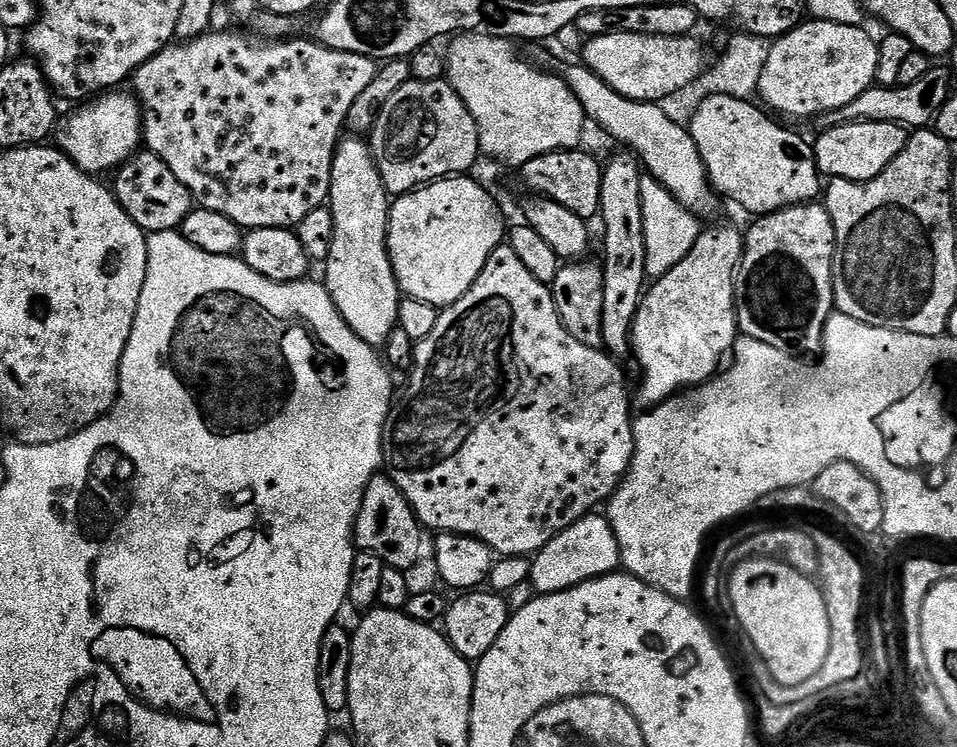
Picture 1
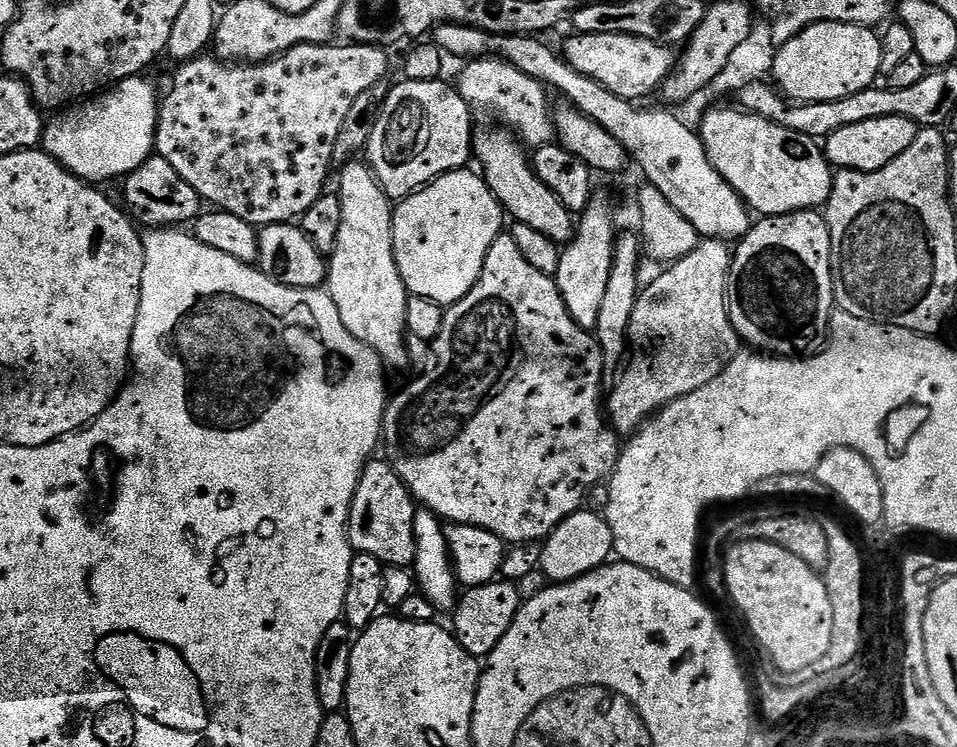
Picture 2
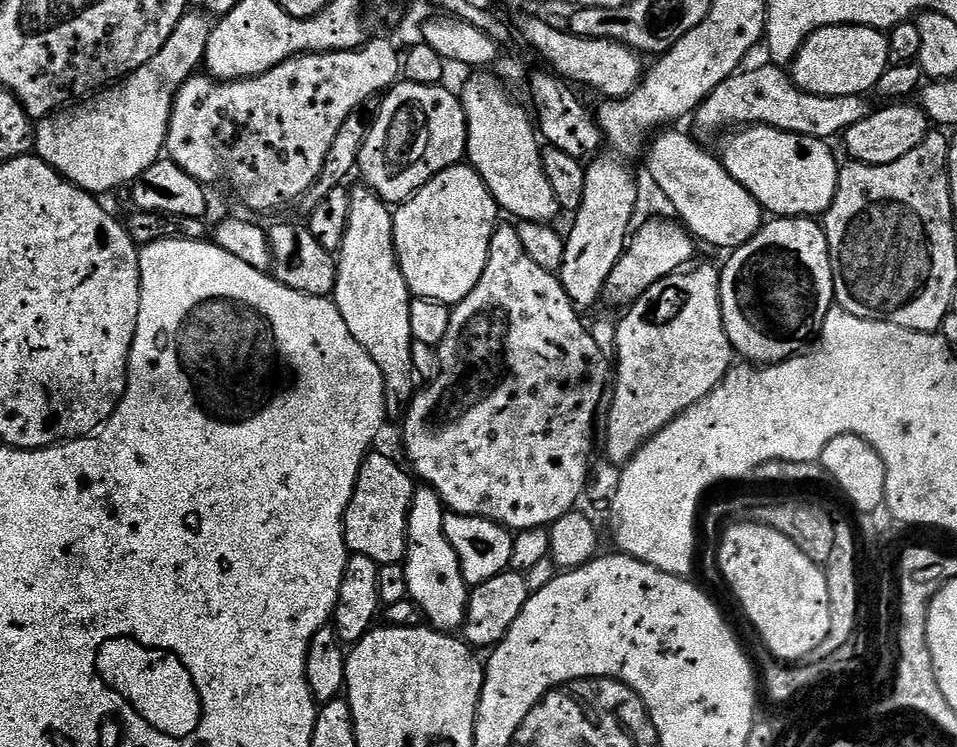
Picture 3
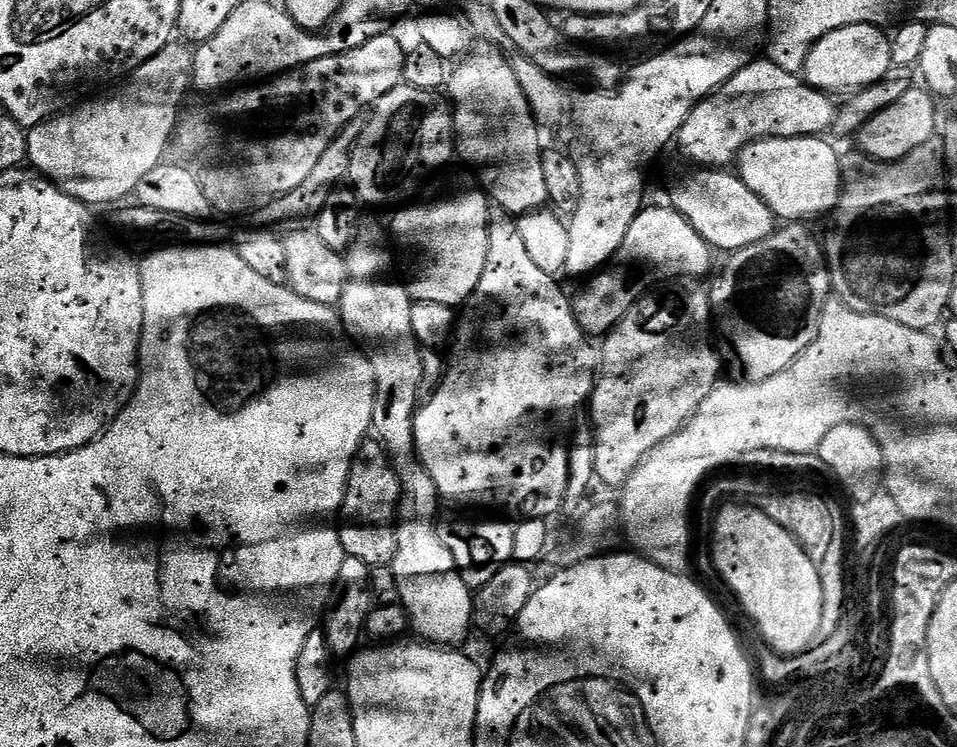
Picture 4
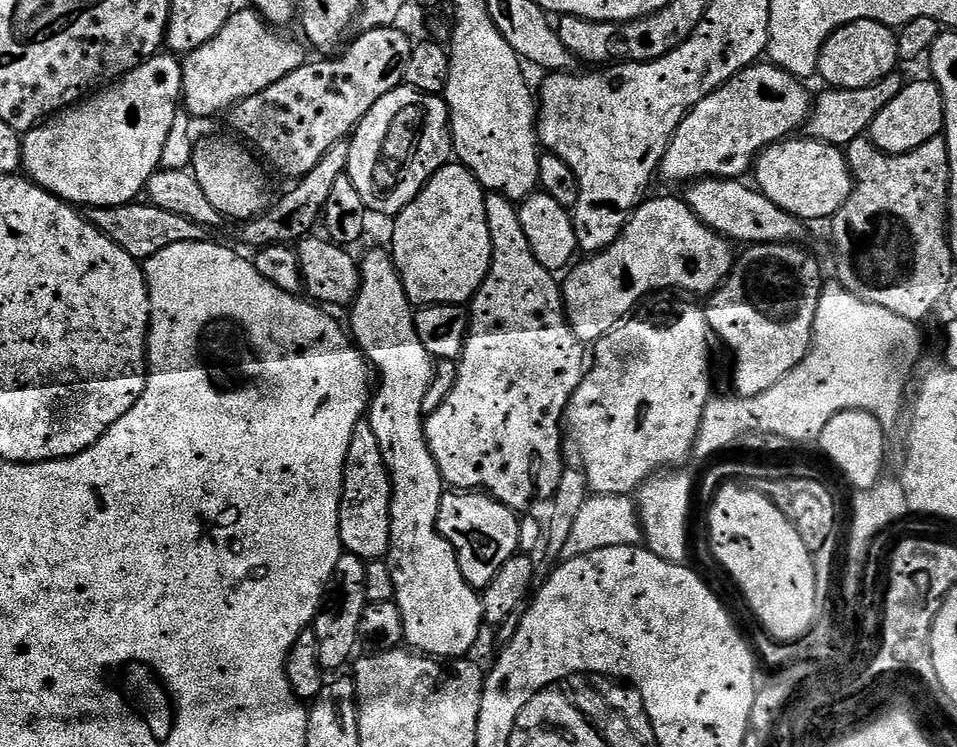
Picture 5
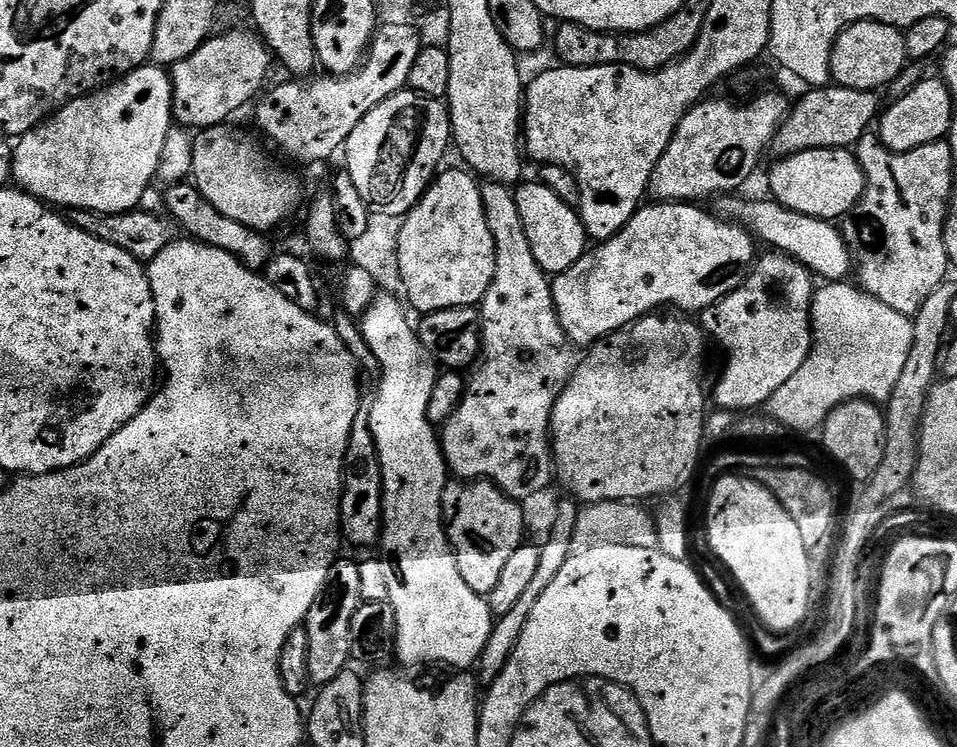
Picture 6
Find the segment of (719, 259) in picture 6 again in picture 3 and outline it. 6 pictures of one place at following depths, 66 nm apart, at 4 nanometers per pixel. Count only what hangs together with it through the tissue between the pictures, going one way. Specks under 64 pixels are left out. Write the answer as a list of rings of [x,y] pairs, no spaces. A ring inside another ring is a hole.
[[[648,220],[638,228],[631,233],[625,250],[618,258],[614,270],[610,270],[610,278],[604,287],[603,299],[612,304],[631,305],[643,292],[650,290],[654,282],[672,276],[693,263],[693,237],[679,223],[666,224],[662,220]]]

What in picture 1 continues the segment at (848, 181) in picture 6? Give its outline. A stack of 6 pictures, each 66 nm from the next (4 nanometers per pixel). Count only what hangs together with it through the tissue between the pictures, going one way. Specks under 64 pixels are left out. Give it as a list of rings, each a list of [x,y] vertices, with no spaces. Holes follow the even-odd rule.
[[[716,96],[702,102],[698,112],[694,114],[690,131],[713,189],[721,197],[729,196],[734,203],[741,204],[748,212],[753,212],[751,215],[756,218],[766,216],[769,212],[791,208],[794,204],[815,201],[822,192],[822,173],[816,164],[815,147],[809,141],[807,144],[798,133],[775,124],[771,120],[773,117],[763,107],[755,108],[752,104],[754,103],[751,99]]]

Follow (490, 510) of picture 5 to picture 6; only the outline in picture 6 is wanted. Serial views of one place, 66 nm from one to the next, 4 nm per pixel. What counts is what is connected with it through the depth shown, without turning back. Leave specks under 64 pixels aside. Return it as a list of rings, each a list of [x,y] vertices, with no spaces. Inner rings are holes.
[[[487,480],[468,483],[449,482],[444,487],[442,519],[446,525],[448,542],[456,552],[456,565],[470,590],[486,594],[498,586],[506,558],[525,543],[524,512],[519,503]]]

